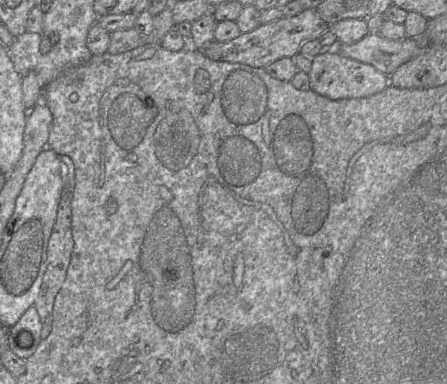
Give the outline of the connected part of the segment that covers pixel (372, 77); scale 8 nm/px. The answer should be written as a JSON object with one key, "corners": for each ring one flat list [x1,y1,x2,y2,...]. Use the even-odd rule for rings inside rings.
{"corners":[[323,50,312,60,308,73,310,89,332,100,364,98,383,91,389,85,389,77,372,65,348,58,338,50]]}

